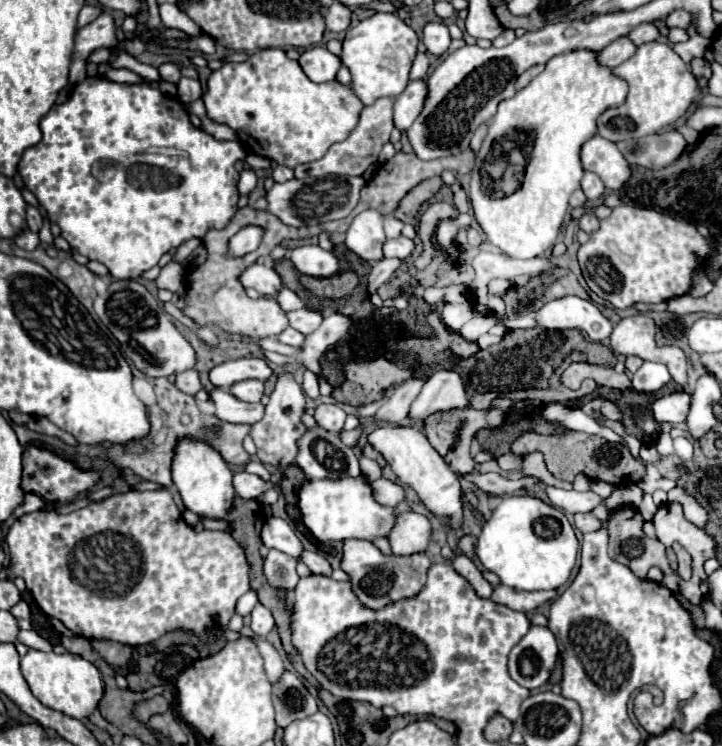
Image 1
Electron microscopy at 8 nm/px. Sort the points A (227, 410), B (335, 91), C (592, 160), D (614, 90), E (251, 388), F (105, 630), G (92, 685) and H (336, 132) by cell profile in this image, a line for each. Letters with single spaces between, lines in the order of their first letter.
A
B H
C
D
E
F
G

